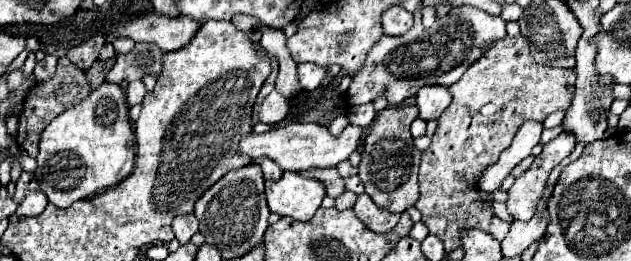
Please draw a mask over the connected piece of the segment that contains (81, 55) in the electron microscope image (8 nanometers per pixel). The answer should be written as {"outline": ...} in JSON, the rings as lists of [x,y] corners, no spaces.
{"outline":[[[98,34],[98,36],[94,36],[92,40],[88,40],[88,42],[76,46],[76,48],[72,48],[66,56],[68,56],[68,60],[72,60],[72,64],[76,64],[80,70],[88,70],[88,68],[92,66],[92,62],[98,58],[98,52],[100,52],[102,46],[104,46],[104,36]]]}

